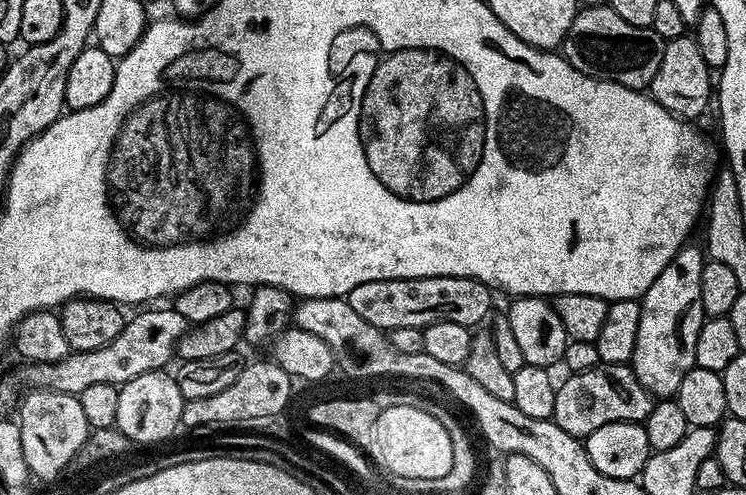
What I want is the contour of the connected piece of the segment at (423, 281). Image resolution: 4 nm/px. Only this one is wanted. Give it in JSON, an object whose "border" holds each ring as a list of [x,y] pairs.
{"border":[[[431,276],[430,278],[394,278],[378,282],[362,282],[350,290],[347,300],[350,307],[385,333],[391,334],[400,328],[430,327],[434,322],[458,322],[458,326],[475,329],[489,319],[492,308],[493,289],[480,280],[461,276]]]}

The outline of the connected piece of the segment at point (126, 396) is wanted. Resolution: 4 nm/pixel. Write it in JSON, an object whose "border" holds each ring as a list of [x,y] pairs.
{"border":[[[164,370],[147,372],[130,382],[119,385],[119,390],[116,427],[119,428],[122,434],[126,434],[126,438],[132,440],[133,445],[160,444],[163,440],[170,439],[175,434],[176,428],[179,429],[181,427],[180,419],[182,418],[185,398],[182,390],[178,390],[178,382],[176,381],[175,375],[169,374]]]}

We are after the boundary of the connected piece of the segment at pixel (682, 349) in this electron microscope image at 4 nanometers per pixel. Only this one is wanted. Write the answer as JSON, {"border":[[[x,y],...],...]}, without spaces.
{"border":[[[691,246],[679,248],[676,256],[654,278],[640,300],[638,342],[634,342],[634,354],[630,361],[632,373],[653,397],[675,397],[682,378],[696,367],[694,346],[698,346],[698,330],[705,322],[702,306],[702,270],[706,256]]]}

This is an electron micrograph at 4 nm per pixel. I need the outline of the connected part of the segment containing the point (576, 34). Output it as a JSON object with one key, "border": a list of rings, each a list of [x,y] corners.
{"border":[[[611,6],[581,7],[574,22],[570,22],[570,30],[562,45],[562,55],[570,62],[570,66],[574,66],[574,70],[582,74],[644,90],[651,85],[654,74],[658,74],[665,43],[651,27],[630,26],[630,22],[618,18]]]}

